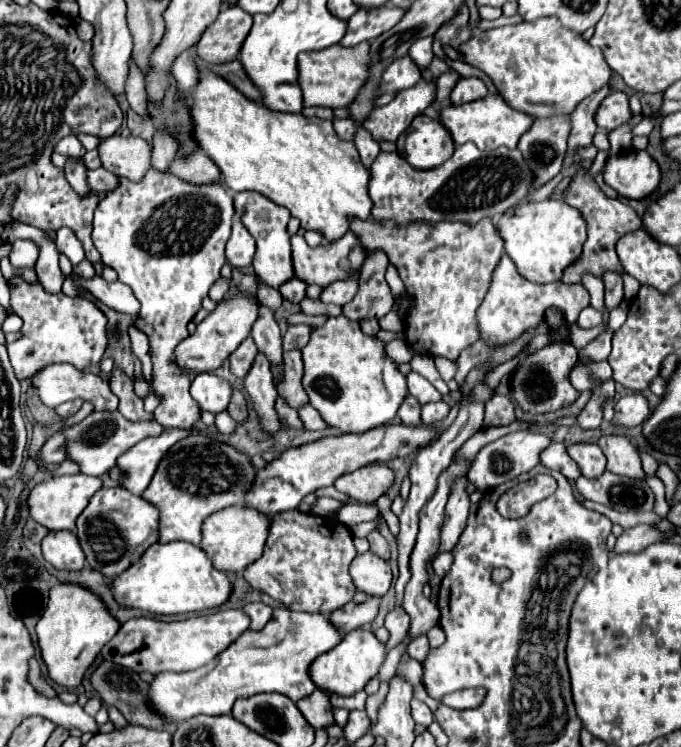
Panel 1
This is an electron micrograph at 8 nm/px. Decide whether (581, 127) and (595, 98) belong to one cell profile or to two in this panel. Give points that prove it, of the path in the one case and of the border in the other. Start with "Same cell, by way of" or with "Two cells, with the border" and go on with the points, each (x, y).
Same cell, by way of (588, 113)

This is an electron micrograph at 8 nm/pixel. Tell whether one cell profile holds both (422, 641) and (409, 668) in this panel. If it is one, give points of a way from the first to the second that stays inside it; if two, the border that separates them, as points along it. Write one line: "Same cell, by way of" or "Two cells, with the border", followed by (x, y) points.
Two cells, with the border (406, 647), (408, 648), (408, 653), (414, 659), (416, 659), (416, 661), (419, 661), (422, 664)

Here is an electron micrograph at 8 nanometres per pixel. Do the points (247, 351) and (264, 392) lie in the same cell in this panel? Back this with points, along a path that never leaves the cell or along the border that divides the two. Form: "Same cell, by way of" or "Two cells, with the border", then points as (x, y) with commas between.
Two cells, with the border (243, 380), (246, 378), (246, 375), (250, 372), (250, 369), (252, 369), (252, 365), (256, 362), (256, 357), (259, 355), (259, 352)

